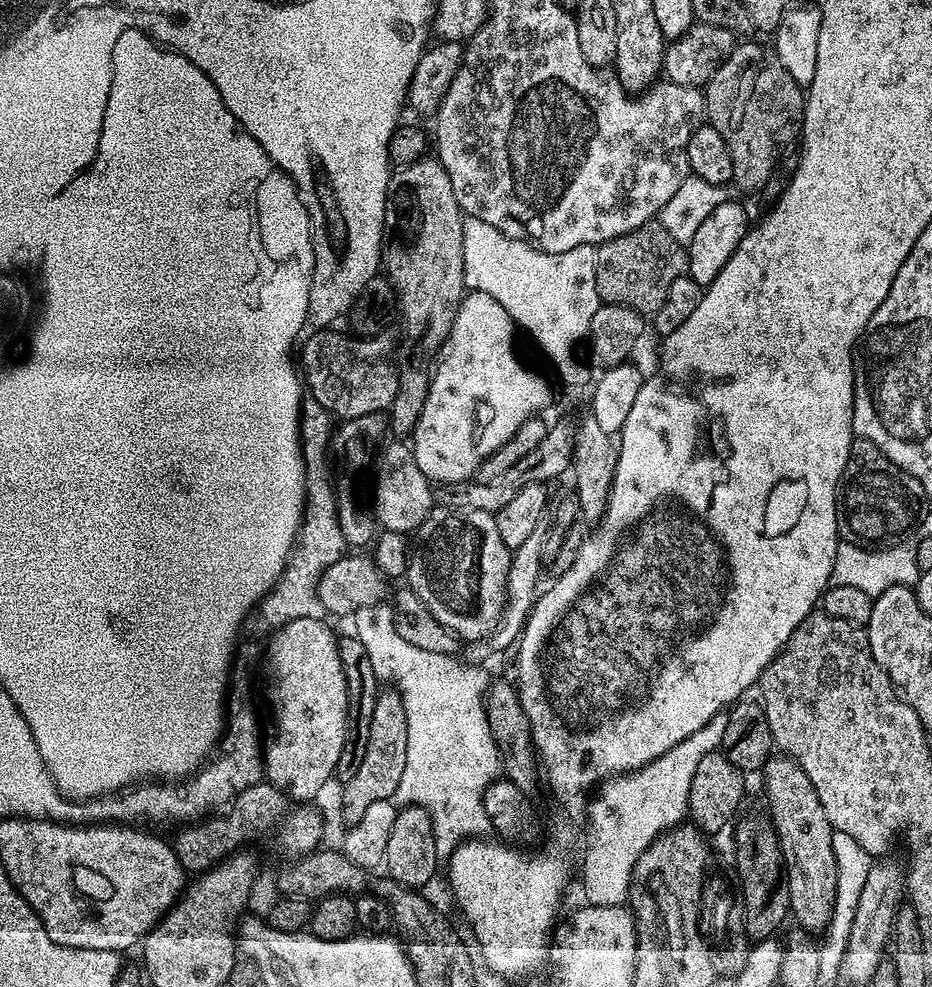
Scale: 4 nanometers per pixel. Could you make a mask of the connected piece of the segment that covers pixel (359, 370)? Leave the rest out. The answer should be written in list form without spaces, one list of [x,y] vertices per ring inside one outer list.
[[[316,330],[308,341],[303,341],[302,376],[310,396],[341,421],[362,418],[375,412],[387,413],[394,402],[394,394],[398,394],[398,368],[394,363],[398,352],[397,341],[392,341],[388,334],[347,336],[336,331]]]

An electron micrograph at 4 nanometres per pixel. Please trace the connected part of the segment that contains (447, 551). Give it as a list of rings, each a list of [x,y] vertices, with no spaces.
[[[433,507],[414,533],[408,554],[407,587],[422,598],[426,610],[461,641],[491,637],[504,616],[508,575],[514,555],[498,532],[491,512]]]

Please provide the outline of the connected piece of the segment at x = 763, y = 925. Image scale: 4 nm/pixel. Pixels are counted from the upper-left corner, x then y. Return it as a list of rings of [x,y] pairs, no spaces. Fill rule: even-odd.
[[[741,815],[735,821],[734,829],[736,828],[736,872],[735,875],[740,881],[740,890],[744,893],[744,931],[748,933],[753,941],[759,942],[777,935],[776,927],[783,922],[784,919],[789,919],[790,916],[790,890],[788,889],[788,877],[784,867],[784,851],[780,849],[780,842],[776,839],[776,829],[772,827],[772,821],[767,815],[764,816],[744,816]]]

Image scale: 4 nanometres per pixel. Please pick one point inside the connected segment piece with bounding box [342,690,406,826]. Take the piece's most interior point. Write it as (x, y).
(384, 762)

